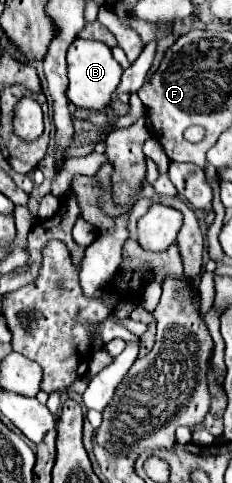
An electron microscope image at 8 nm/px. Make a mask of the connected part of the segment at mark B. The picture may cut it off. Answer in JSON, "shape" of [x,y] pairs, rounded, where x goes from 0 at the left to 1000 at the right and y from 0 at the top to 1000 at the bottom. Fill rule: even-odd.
{"shape":[[[332,79],[289,104],[289,137],[297,137],[297,166],[306,166],[306,174],[289,182],[297,211],[358,228],[444,232],[470,219],[487,190],[513,178],[513,166],[530,153],[522,137],[504,133],[504,124],[478,112],[478,99],[418,83]]]}

